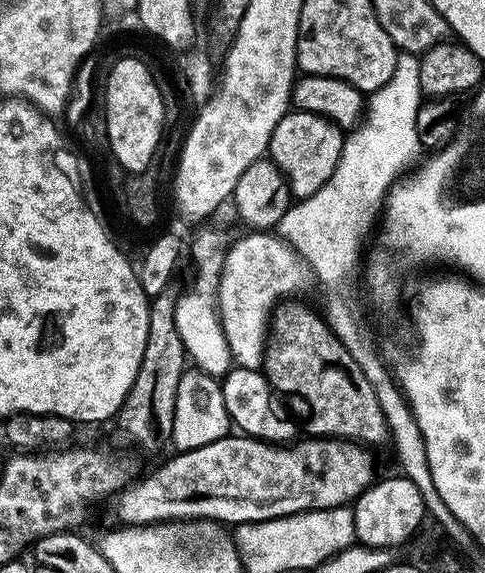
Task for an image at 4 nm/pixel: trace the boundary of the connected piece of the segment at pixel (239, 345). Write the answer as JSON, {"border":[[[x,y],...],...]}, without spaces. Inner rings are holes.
{"border":[[[251,230],[248,234],[243,237],[243,239],[238,239],[229,244],[227,253],[226,253],[226,264],[224,265],[224,269],[222,270],[222,280],[220,281],[220,285],[218,286],[218,309],[222,312],[222,324],[224,325],[224,329],[226,330],[226,336],[228,337],[229,345],[230,345],[230,354],[233,356],[235,360],[238,359],[243,363],[241,366],[243,368],[246,367],[258,367],[261,368],[264,363],[264,348],[268,343],[268,328],[272,323],[272,312],[275,306],[287,297],[298,297],[302,290],[305,289],[306,286],[309,285],[310,281],[312,283],[312,272],[310,270],[310,264],[306,262],[306,260],[302,257],[301,253],[298,252],[293,245],[287,243],[285,239],[283,239],[278,233],[271,233],[269,230]]]}

